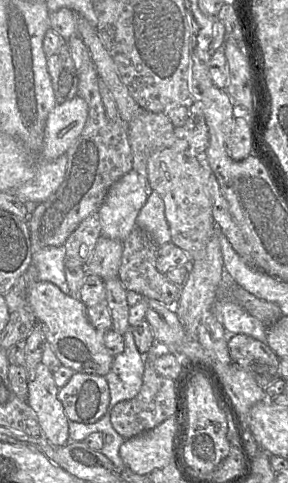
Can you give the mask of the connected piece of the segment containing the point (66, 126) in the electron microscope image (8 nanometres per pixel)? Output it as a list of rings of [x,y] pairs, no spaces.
[[[79,96],[57,104],[46,121],[42,157],[51,161],[66,154],[82,133],[87,117],[88,106]]]

